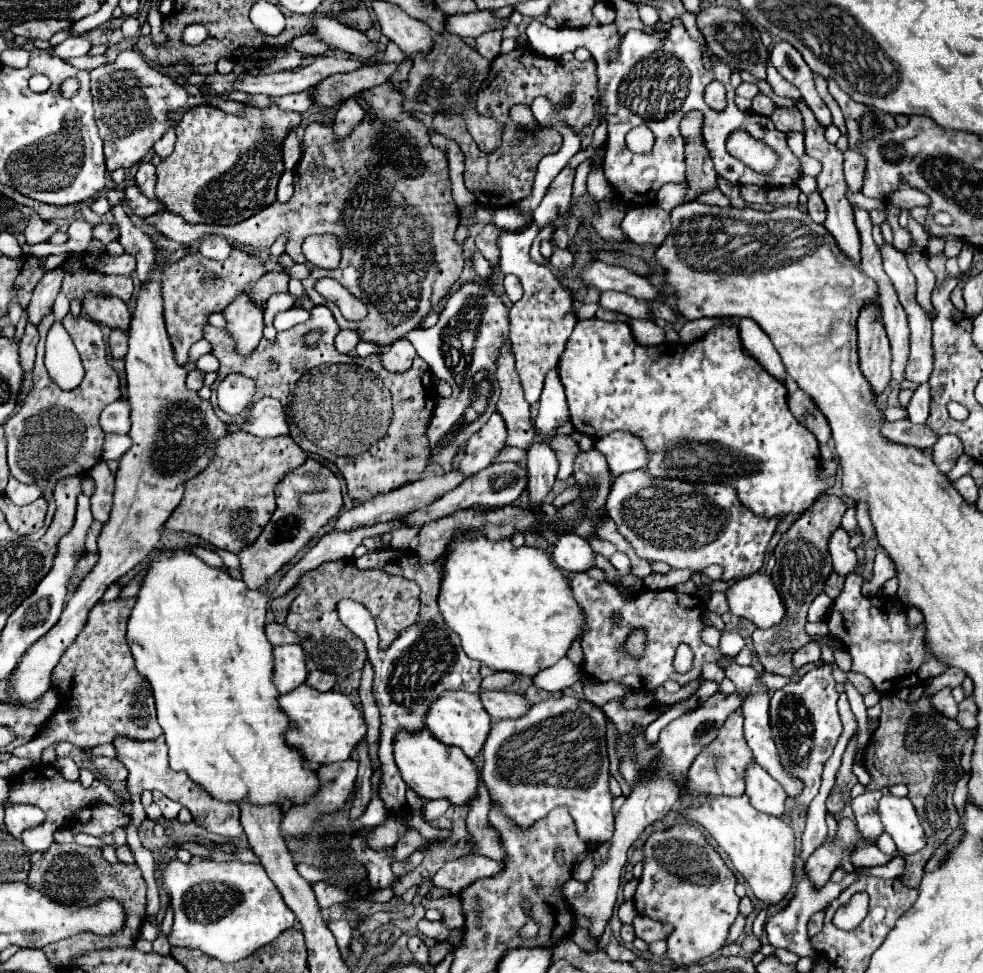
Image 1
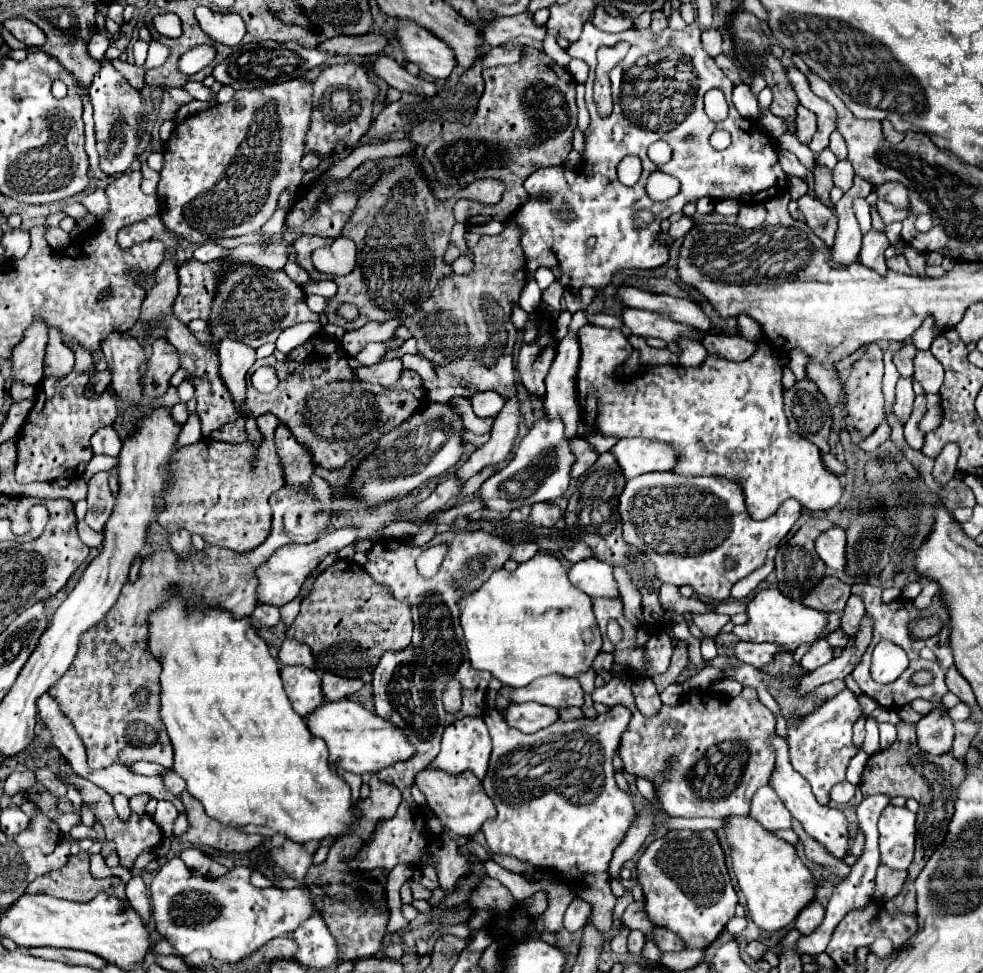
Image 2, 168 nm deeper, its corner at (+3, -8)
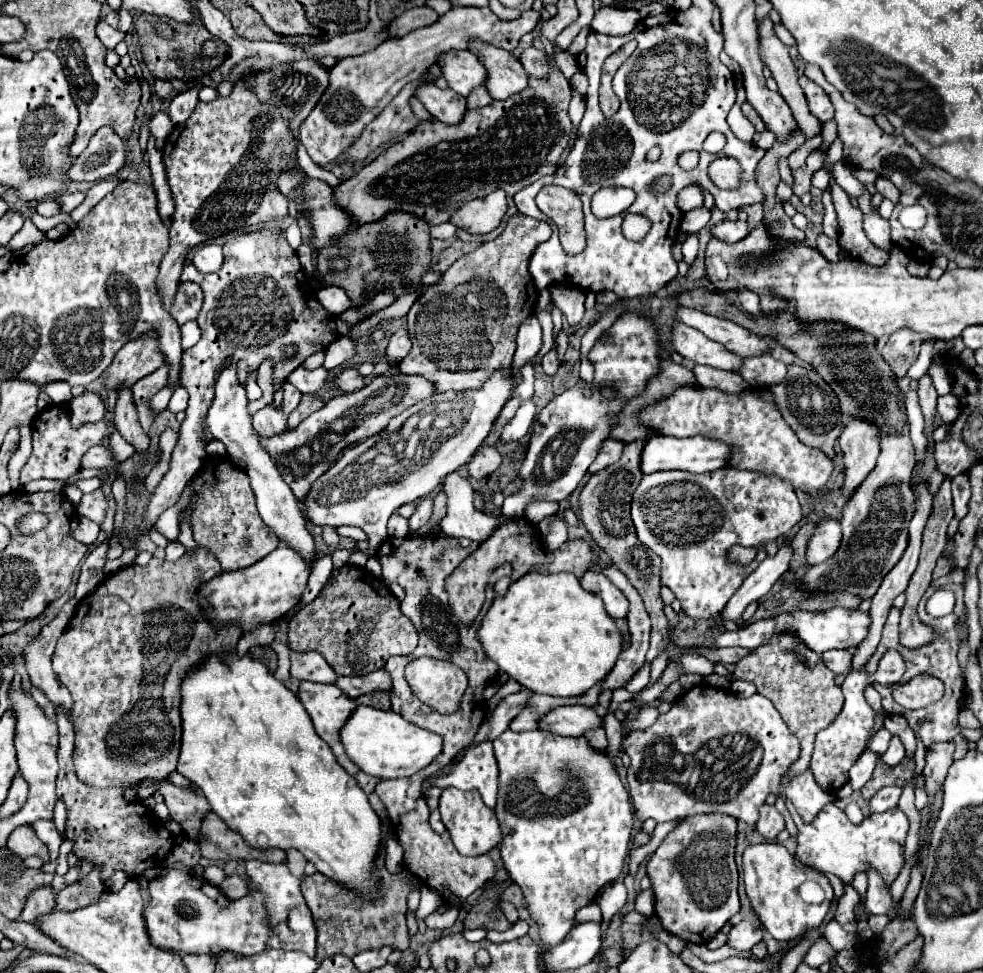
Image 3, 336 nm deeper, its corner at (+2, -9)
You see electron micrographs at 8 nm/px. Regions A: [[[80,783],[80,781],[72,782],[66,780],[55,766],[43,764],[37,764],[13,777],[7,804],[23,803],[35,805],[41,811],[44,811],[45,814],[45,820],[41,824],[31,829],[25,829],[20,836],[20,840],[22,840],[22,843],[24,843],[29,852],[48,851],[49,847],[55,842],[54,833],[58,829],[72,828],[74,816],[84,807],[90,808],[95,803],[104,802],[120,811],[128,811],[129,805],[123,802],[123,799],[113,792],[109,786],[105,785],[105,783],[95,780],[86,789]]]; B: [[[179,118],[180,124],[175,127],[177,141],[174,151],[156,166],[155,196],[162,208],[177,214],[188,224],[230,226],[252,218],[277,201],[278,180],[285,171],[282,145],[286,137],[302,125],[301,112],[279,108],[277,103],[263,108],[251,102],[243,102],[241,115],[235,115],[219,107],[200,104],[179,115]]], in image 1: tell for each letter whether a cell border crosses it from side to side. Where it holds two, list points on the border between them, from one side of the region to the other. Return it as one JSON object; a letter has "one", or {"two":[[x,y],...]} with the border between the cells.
{"A":"one","B":"one"}

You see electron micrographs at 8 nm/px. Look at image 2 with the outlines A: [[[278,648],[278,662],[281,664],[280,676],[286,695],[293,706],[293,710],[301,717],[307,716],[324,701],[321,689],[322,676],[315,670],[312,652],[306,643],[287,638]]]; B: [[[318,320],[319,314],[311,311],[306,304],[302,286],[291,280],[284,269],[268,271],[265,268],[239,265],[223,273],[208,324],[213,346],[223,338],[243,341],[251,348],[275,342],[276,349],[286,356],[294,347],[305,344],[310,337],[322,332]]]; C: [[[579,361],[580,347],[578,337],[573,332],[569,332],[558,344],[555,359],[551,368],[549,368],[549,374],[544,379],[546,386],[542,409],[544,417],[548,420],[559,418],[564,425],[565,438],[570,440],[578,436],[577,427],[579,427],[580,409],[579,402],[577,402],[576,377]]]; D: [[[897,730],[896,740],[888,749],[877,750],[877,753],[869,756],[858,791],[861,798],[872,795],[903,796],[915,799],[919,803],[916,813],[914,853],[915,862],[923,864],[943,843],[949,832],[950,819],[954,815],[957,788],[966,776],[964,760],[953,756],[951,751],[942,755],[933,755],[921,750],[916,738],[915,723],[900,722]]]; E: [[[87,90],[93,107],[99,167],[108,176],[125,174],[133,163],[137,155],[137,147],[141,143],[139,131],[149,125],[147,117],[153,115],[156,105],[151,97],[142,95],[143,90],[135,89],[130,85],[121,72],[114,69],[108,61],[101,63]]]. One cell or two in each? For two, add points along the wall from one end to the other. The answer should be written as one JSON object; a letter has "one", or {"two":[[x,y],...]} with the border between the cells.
{"A":{"two":[[281,665],[298,663],[314,669]]},"B":{"two":[[317,322],[303,321],[287,326],[276,337],[275,342]]},"C":"one","D":"one","E":"one"}

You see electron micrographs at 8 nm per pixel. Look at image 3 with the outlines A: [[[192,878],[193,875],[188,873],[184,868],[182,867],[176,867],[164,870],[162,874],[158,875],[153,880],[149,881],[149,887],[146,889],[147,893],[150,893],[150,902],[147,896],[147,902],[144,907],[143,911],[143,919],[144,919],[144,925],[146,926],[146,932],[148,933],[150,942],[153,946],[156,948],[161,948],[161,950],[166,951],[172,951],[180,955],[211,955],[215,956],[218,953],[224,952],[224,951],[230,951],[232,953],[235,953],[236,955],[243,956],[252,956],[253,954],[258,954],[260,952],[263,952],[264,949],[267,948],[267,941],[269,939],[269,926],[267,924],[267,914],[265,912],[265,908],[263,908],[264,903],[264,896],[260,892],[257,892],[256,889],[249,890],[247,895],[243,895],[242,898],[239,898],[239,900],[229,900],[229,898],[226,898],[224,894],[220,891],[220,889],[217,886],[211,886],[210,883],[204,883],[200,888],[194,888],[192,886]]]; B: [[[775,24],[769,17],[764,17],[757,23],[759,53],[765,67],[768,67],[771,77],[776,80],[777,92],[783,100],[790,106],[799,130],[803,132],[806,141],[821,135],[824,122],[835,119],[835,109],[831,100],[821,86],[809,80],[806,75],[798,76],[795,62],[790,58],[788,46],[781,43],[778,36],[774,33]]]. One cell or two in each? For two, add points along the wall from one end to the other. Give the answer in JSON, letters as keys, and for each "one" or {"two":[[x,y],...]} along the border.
{"A":"one","B":{"two":[[799,77],[799,86],[806,98],[808,109],[822,123]]}}

